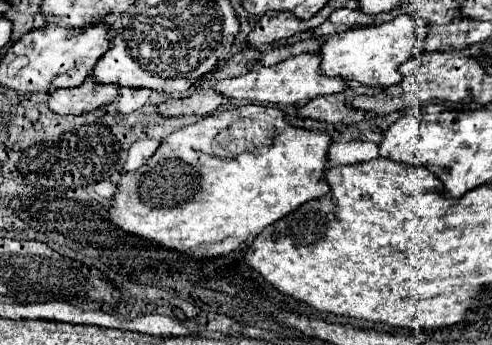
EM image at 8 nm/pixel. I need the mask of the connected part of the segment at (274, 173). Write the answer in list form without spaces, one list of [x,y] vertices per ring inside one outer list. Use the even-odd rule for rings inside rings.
[[[285,117],[279,135],[275,135],[275,143],[271,143],[271,147],[263,147],[259,155],[251,155],[251,151],[239,151],[239,155],[223,159],[223,155],[191,151],[191,159],[183,159],[183,155],[171,155],[171,143],[161,143],[145,165],[121,175],[117,181],[117,193],[111,197],[109,219],[129,235],[141,237],[169,251],[185,253],[191,259],[201,261],[227,255],[245,242],[247,237],[259,235],[267,225],[279,221],[299,205],[327,193],[323,173],[327,165],[329,143],[331,139],[325,133],[291,127],[287,125]]]

